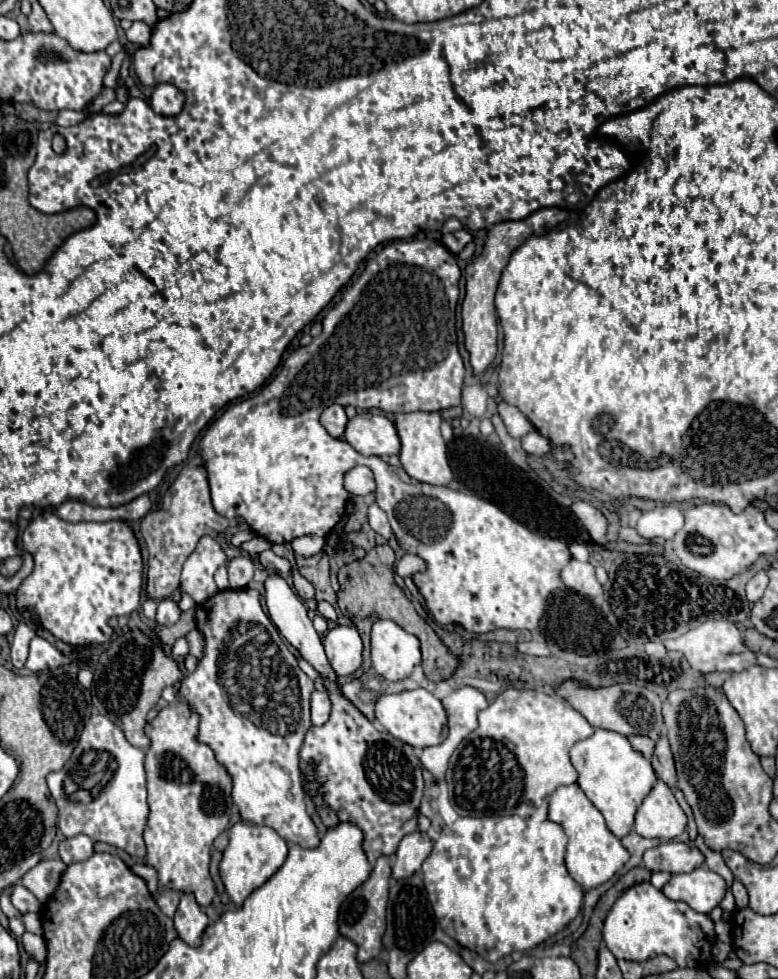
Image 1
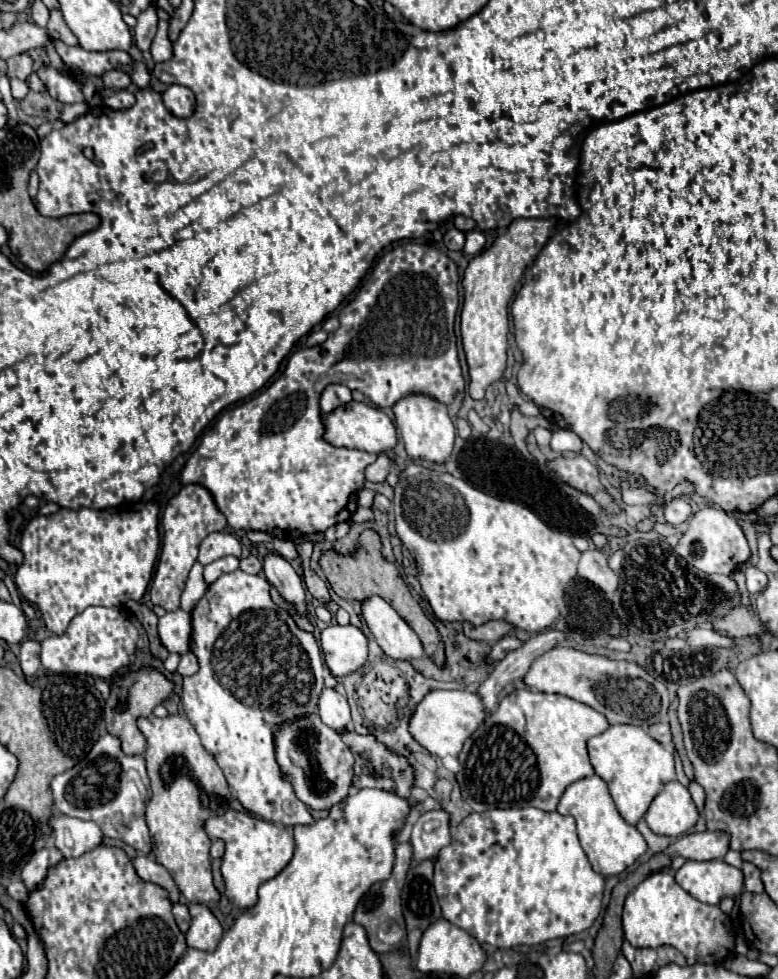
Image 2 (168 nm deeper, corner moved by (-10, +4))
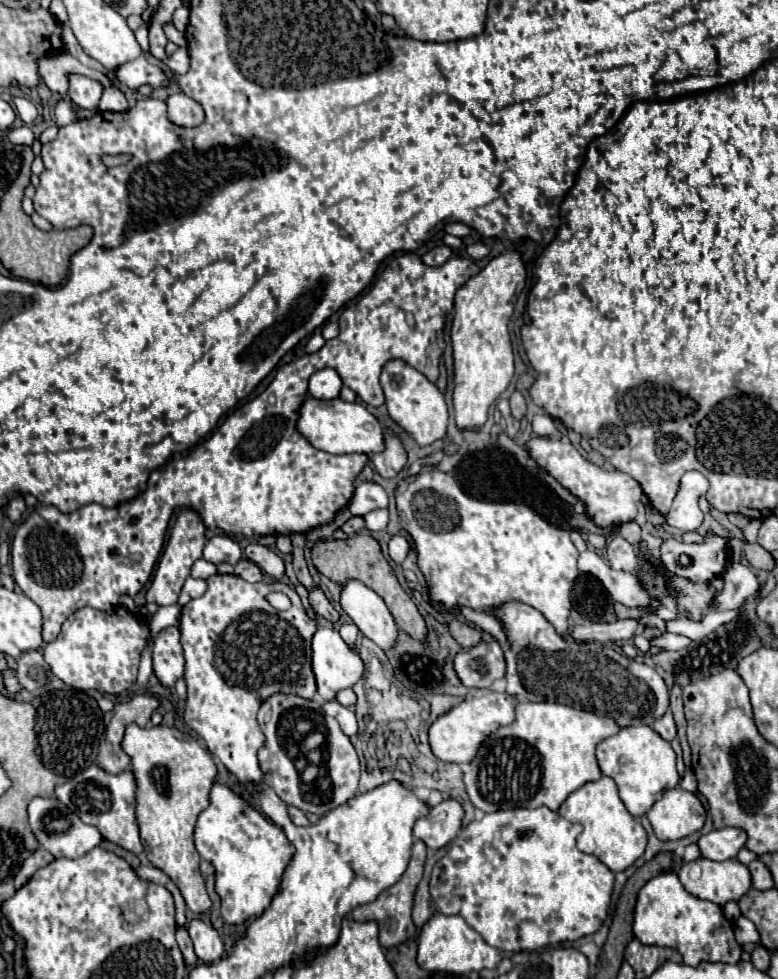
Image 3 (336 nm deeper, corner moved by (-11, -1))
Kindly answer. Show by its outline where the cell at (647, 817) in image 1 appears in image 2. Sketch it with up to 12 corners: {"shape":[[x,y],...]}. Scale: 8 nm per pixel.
{"shape":[[671,780],[645,820],[655,834],[677,838],[699,814],[689,790]]}

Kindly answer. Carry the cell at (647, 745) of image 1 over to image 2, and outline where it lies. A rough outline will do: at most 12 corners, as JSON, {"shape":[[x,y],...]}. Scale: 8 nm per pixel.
{"shape":[[667,722],[649,726],[649,736],[671,750]]}

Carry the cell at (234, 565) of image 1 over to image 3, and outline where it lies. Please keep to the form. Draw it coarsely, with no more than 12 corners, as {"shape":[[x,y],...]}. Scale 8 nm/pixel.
{"shape":[[242,561],[234,573],[250,583],[262,581],[262,569],[256,563]]}

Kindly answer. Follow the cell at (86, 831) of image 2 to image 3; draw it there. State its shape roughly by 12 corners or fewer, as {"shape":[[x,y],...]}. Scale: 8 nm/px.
{"shape":[[56,797],[32,799],[28,823],[56,859],[82,857],[102,835]]}

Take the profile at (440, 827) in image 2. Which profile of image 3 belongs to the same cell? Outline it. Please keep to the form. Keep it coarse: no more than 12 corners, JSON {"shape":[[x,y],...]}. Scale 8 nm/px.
{"shape":[[444,799],[414,825],[430,849],[448,845],[462,827],[464,809]]}

